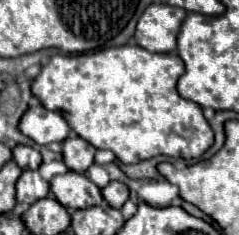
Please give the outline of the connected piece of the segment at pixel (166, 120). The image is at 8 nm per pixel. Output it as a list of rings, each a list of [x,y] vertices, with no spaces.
[[[125,45],[99,53],[53,55],[39,77],[33,79],[31,89],[43,107],[61,111],[79,137],[87,139],[95,149],[113,151],[121,163],[139,163],[157,155],[197,159],[213,145],[213,131],[203,117],[203,109],[177,93],[175,85],[183,71],[185,65],[175,53],[149,53],[139,45]]]

